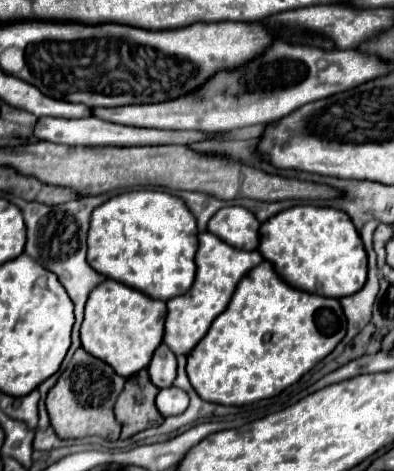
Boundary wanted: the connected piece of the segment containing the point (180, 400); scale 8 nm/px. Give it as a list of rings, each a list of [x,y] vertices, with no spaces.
[[[163,388],[157,394],[157,408],[163,416],[177,416],[181,412],[185,412],[189,406],[189,396],[185,390],[181,388]]]

